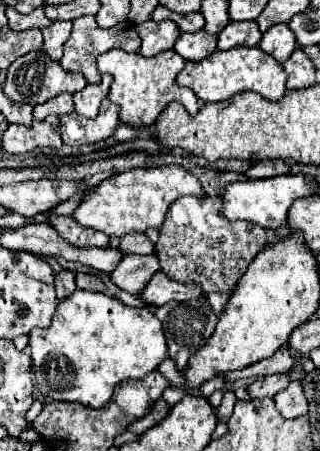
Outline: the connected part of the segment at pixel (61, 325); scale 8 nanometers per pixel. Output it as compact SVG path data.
M76 290L72 296L60 300L48 328L34 328L30 332L30 356L34 382L44 398L78 402L86 408L102 408L112 398L116 384L144 378L158 368L158 364L166 358L166 338L162 324L148 308L130 308L118 298L102 292Z

